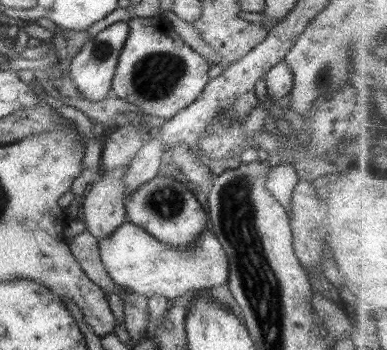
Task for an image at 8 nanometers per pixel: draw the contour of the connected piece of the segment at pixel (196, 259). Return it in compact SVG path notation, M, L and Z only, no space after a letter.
M125 221L106 239L100 239L97 245L100 261L110 279L116 285L144 297L160 294L167 301L173 301L189 293L208 291L210 287L227 283L226 254L214 234L208 231L202 230L190 250L178 250L152 238L141 227Z

